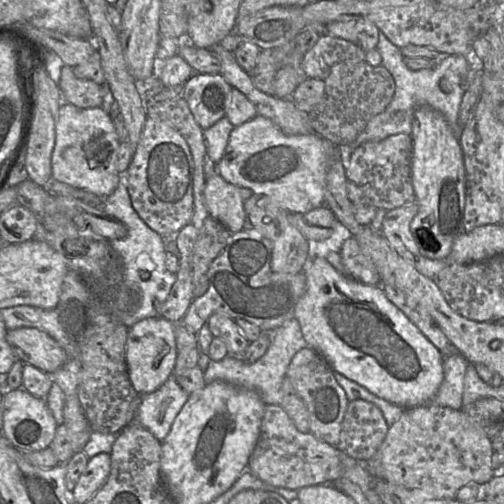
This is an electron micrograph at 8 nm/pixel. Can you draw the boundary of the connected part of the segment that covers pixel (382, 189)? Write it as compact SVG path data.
M394 134L380 141L367 141L352 150L349 146L337 148L347 180L357 185L377 209L389 211L415 202L411 178L413 144L410 135Z

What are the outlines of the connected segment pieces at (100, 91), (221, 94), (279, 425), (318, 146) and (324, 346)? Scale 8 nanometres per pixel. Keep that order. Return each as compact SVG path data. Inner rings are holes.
M62 65L57 84L66 103L79 108L101 107L103 104L105 85L77 78L71 66Z
M193 73L183 84L181 97L187 105L198 125L207 129L225 116L225 107L232 87L221 74Z
M267 404L248 469L269 485L297 491L307 486L335 483L344 472L344 453L310 432L300 432L279 404Z
M261 115L236 126L230 133L223 157L216 163L217 174L227 182L265 196L275 206L291 213L306 213L325 204L325 179L333 158L333 144L315 132L286 135L270 119Z
M320 255L305 268L306 288L294 307L295 317L307 345L316 350L333 371L365 387L395 405L410 409L428 404L444 379L444 355L386 296L380 285L372 286L339 273Z

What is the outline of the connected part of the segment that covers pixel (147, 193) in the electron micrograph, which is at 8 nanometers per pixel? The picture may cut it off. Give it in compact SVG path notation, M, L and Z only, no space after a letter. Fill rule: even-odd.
M147 117L128 168L119 173L139 217L164 238L174 236L194 215L194 199L203 198L204 165L195 165L185 138L165 121Z

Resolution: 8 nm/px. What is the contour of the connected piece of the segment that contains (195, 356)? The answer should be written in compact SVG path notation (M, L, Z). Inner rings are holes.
M174 322L174 331L177 357L172 377L188 394L191 394L209 383L205 380L204 371L198 364L201 352L196 335L182 322Z

